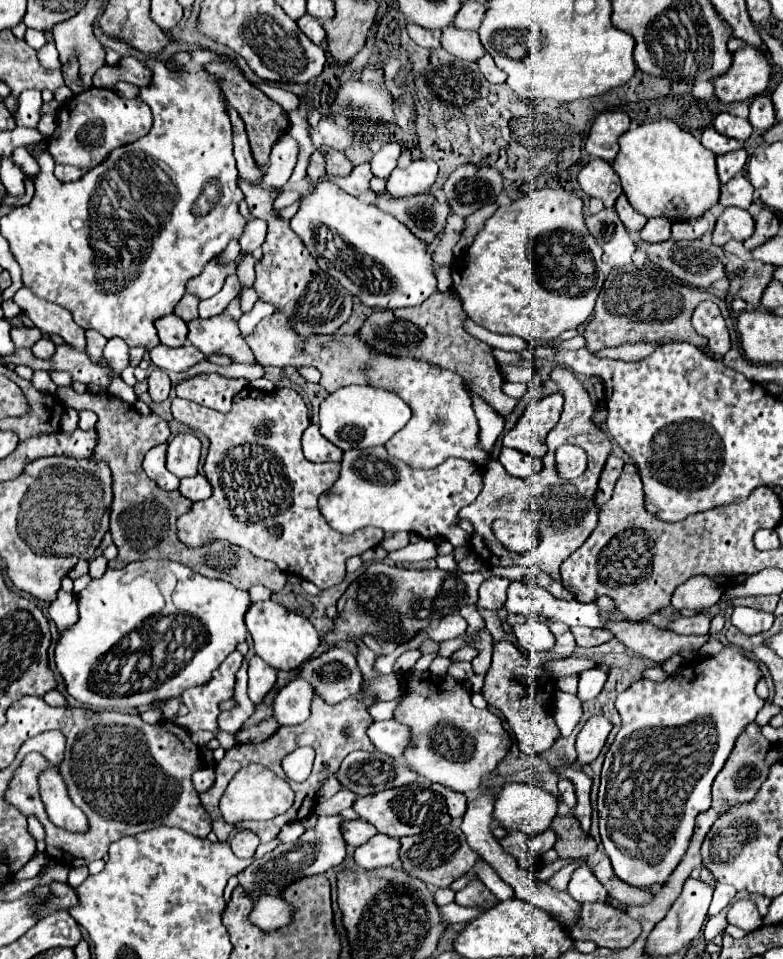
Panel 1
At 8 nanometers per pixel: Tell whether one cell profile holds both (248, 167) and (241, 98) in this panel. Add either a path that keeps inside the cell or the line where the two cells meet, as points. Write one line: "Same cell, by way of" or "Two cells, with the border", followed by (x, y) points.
Two cells, with the border (228, 106), (232, 106), (245, 123), (253, 158), (257, 161), (257, 164), (265, 168)

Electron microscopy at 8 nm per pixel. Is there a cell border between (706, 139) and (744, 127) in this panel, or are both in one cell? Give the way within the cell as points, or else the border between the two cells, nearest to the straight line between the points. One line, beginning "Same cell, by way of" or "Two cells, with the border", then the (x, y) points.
Two cells, with the border (712, 127), (715, 127), (717, 132), (725, 136), (730, 136), (735, 138), (735, 140), (744, 142)

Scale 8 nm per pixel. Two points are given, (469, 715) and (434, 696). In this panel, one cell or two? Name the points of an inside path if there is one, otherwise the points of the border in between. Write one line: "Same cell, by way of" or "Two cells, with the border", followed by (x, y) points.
Same cell, by way of (461, 716)

